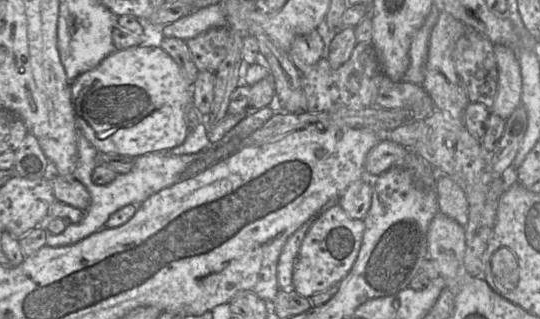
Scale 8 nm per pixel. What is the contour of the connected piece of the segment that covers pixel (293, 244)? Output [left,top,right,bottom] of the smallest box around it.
[277,197,339,292]

